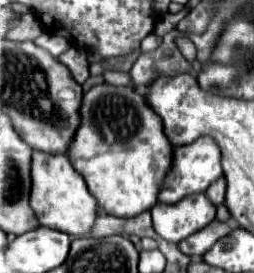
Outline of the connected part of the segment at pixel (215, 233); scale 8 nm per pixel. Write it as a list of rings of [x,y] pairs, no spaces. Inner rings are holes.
[[[215,219],[203,231],[187,237],[187,241],[181,241],[179,243],[179,249],[181,249],[181,253],[185,253],[189,257],[203,257],[203,253],[207,253],[213,247],[213,243],[217,239],[225,237],[229,231],[231,229],[225,223],[221,223],[221,221]]]

